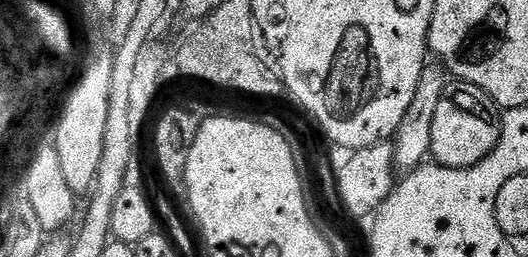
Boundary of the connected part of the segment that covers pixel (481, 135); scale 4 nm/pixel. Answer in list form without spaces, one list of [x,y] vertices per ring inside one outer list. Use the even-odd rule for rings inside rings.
[[[454,82],[439,101],[439,110],[435,112],[435,122],[431,125],[432,162],[441,167],[463,169],[483,161],[499,141],[501,116],[496,103],[483,89],[470,83]]]

